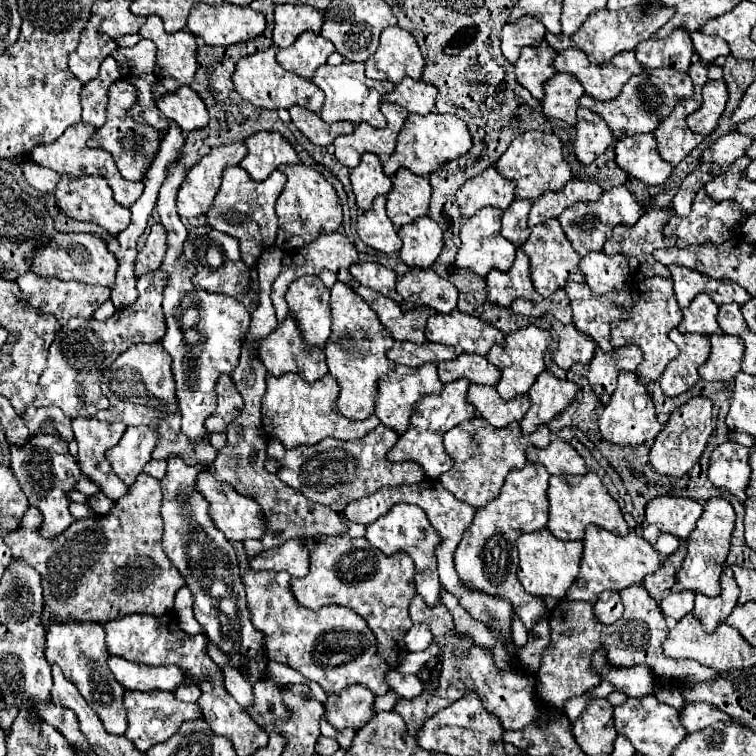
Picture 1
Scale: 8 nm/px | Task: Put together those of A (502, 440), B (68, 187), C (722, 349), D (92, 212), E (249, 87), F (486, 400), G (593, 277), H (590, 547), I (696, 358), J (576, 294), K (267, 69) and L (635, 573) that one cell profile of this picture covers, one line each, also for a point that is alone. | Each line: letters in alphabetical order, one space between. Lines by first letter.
A
B D
C
E K
F
G
H L
I
J

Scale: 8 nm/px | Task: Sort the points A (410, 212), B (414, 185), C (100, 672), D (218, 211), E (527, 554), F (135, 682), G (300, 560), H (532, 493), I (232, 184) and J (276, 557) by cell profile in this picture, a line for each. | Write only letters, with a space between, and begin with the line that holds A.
A B
C
D I
E
F
G J
H

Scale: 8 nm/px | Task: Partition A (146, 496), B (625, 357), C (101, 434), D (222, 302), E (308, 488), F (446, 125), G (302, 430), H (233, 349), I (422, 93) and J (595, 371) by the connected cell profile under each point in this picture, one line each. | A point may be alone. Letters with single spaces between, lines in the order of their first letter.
A
B J
C
D H
E
F
G
I

